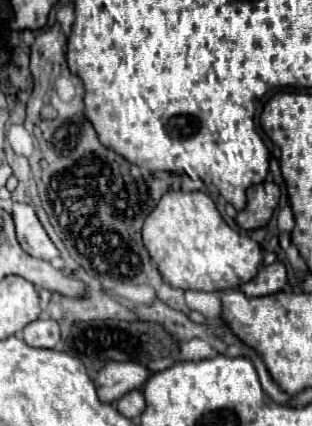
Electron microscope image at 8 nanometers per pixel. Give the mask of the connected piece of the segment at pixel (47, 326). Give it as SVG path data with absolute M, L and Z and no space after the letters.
M51 318L35 320L23 328L23 340L33 348L55 348L59 338L59 324Z

